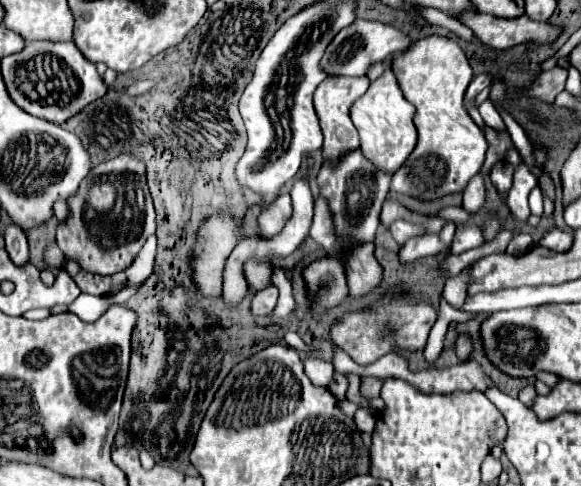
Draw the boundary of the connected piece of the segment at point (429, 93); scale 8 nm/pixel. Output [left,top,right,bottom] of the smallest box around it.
[391,36,489,202]

